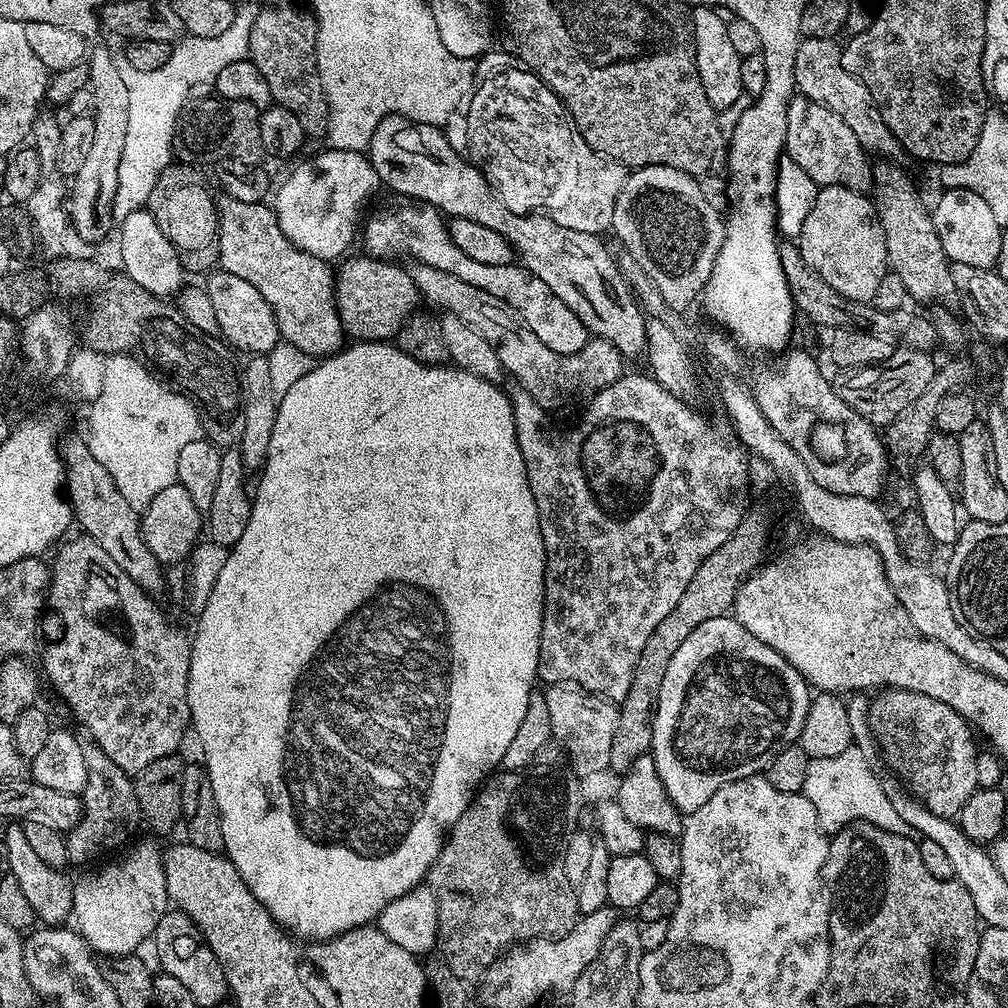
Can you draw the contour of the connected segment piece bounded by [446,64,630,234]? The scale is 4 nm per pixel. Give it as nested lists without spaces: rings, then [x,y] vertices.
[[[483,64],[476,67],[476,83],[473,87],[471,96],[468,97],[466,103],[457,111],[456,115],[448,121],[446,125],[446,135],[452,149],[459,154],[464,160],[471,160],[480,172],[488,179],[488,183],[492,186],[492,191],[496,197],[506,205],[511,212],[521,214],[531,213],[533,210],[539,210],[541,213],[550,214],[553,220],[559,220],[562,226],[567,228],[577,228],[583,232],[593,234],[607,233],[612,227],[612,219],[614,218],[614,202],[618,202],[618,194],[622,190],[624,181],[628,179],[630,172],[623,164],[616,160],[610,160],[596,152],[586,141],[581,140],[560,97],[555,96],[544,83],[539,80],[532,72],[523,66],[515,66],[516,68],[504,68],[498,70],[488,70]]]

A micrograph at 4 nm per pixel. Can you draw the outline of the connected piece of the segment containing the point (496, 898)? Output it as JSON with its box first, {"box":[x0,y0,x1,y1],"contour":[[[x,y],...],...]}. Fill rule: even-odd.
{"box":[426,742,580,982],"contour":[[[550,742],[545,748],[538,750],[534,762],[529,764],[527,768],[519,772],[500,770],[489,776],[483,787],[468,801],[468,809],[462,814],[462,818],[458,818],[456,825],[450,829],[438,858],[430,866],[426,884],[436,895],[436,905],[438,906],[438,934],[436,938],[439,955],[444,963],[450,966],[450,970],[454,970],[454,974],[458,974],[460,980],[465,982],[479,981],[483,977],[484,971],[493,962],[501,959],[502,953],[509,946],[515,946],[525,940],[563,936],[575,926],[580,907],[576,901],[576,888],[566,878],[564,842],[566,833],[569,831],[568,819],[572,816],[572,808],[568,804],[574,803],[580,796],[580,788],[576,785],[576,780],[578,781],[577,773],[572,771],[564,749]]]}

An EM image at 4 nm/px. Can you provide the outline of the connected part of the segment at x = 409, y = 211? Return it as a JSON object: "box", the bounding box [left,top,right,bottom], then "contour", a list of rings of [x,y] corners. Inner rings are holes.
{"box":[363,198,590,356],"contour":[[[407,198],[388,199],[392,200],[378,205],[373,210],[372,217],[369,220],[367,217],[363,221],[363,251],[367,255],[377,258],[412,256],[408,258],[415,263],[434,266],[434,270],[446,270],[446,274],[454,274],[457,278],[462,278],[462,282],[470,282],[470,286],[478,286],[478,290],[486,290],[486,294],[490,294],[494,298],[502,298],[502,302],[506,302],[511,308],[518,310],[518,314],[526,322],[526,326],[530,326],[530,330],[534,330],[534,334],[538,334],[538,339],[544,345],[550,346],[550,350],[554,350],[559,356],[578,354],[578,350],[582,350],[582,346],[588,344],[590,333],[588,327],[582,322],[582,318],[578,318],[578,314],[574,310],[570,310],[570,306],[566,306],[566,302],[562,302],[562,298],[558,298],[558,294],[554,294],[550,290],[550,286],[546,286],[546,282],[542,282],[542,278],[530,274],[527,268],[516,262],[502,266],[486,266],[486,262],[476,262],[474,258],[470,258],[470,254],[462,254],[462,250],[458,250],[458,246],[454,246],[448,233],[445,217],[437,208],[431,208],[429,204],[422,204]]]}

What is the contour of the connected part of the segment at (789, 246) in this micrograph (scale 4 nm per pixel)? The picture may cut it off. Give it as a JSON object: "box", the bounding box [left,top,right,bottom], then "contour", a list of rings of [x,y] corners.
{"box":[777,238,895,330],"contour":[[[784,238],[777,243],[777,248],[782,264],[782,274],[786,276],[786,286],[790,286],[795,311],[799,315],[801,312],[810,323],[817,324],[818,327],[825,328],[825,330],[834,328],[884,330],[884,327],[893,324],[895,320],[893,315],[879,311],[869,303],[860,304],[842,298],[842,294],[838,294],[830,286],[826,286],[826,282],[822,282],[822,278],[818,278],[818,274],[814,274],[814,270],[810,270],[810,266],[806,266],[806,258],[802,258],[799,243]]]}

